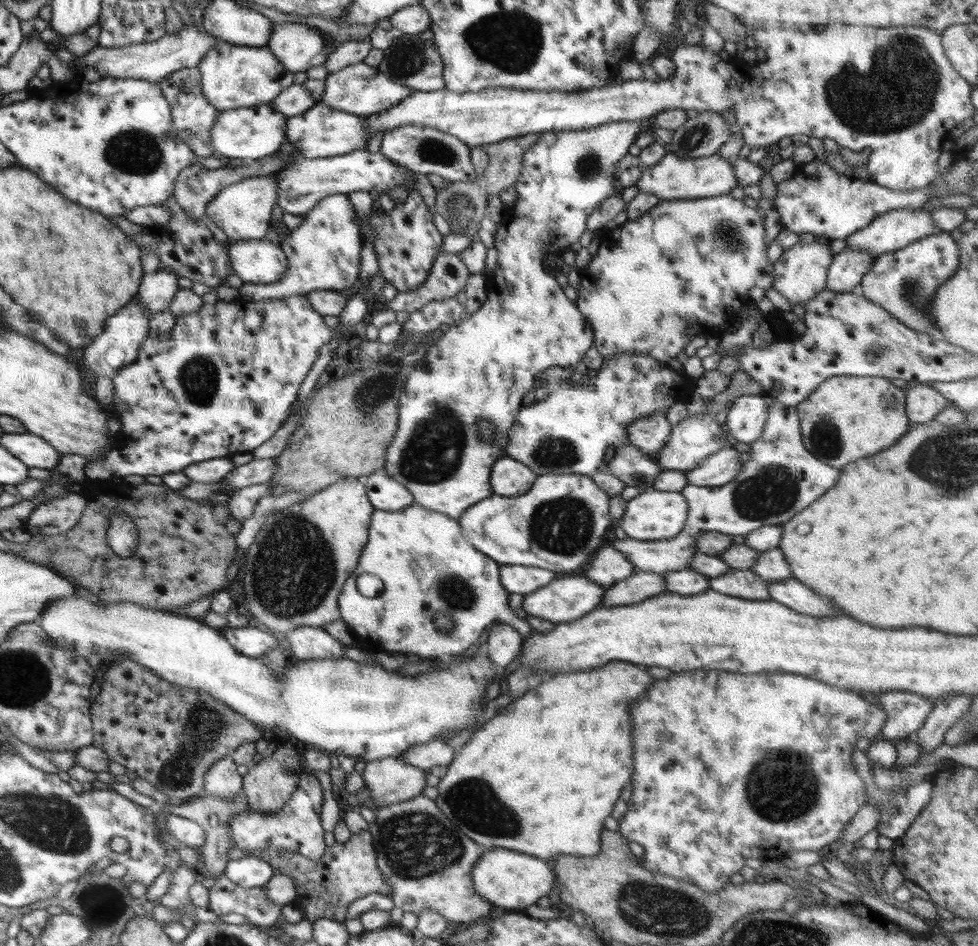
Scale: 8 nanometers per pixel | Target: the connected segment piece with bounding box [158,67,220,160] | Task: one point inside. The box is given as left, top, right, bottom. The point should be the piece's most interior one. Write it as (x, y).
(193, 116)

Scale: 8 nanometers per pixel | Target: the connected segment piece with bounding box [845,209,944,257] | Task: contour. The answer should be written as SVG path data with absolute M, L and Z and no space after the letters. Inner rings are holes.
M897 209L887 211L885 214L878 216L868 226L857 230L854 234L849 234L845 238L845 241L847 247L859 248L863 252L872 252L877 257L881 253L898 250L919 238L924 238L931 234L938 234L942 231L944 230L941 230L937 224L934 224L932 214L928 213L928 211L922 209Z

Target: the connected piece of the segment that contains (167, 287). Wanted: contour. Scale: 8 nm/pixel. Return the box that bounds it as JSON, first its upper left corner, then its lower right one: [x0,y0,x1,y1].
[138,269,179,315]

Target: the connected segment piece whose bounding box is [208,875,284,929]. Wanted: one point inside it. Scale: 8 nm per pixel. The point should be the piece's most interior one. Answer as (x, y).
(224, 896)

